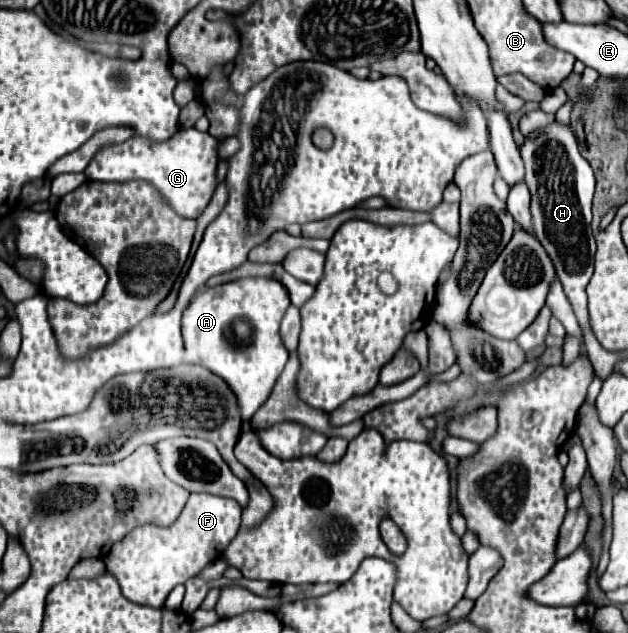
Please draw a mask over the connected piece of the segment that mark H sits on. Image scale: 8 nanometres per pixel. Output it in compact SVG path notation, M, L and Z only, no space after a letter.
M557 122L541 130L535 140L527 138L521 148L521 158L525 162L531 190L533 232L553 258L557 278L563 284L579 326L583 330L591 330L585 288L593 274L595 256L595 238L591 232L591 200L595 192L593 170L581 156L571 128L559 126Z

